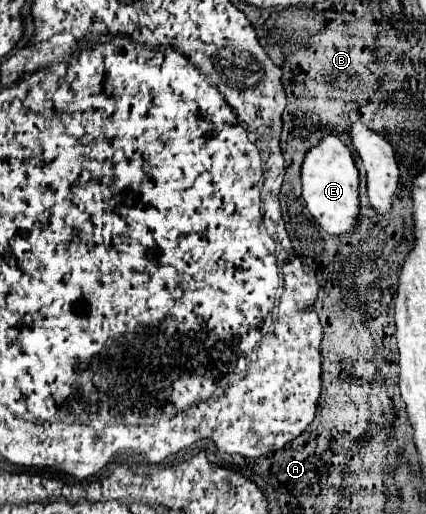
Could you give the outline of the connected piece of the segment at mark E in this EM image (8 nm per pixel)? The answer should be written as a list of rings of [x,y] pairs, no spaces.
[[[335,133],[323,135],[323,139],[305,153],[301,163],[301,183],[309,213],[327,233],[339,237],[353,231],[359,215],[359,171],[349,147]]]

